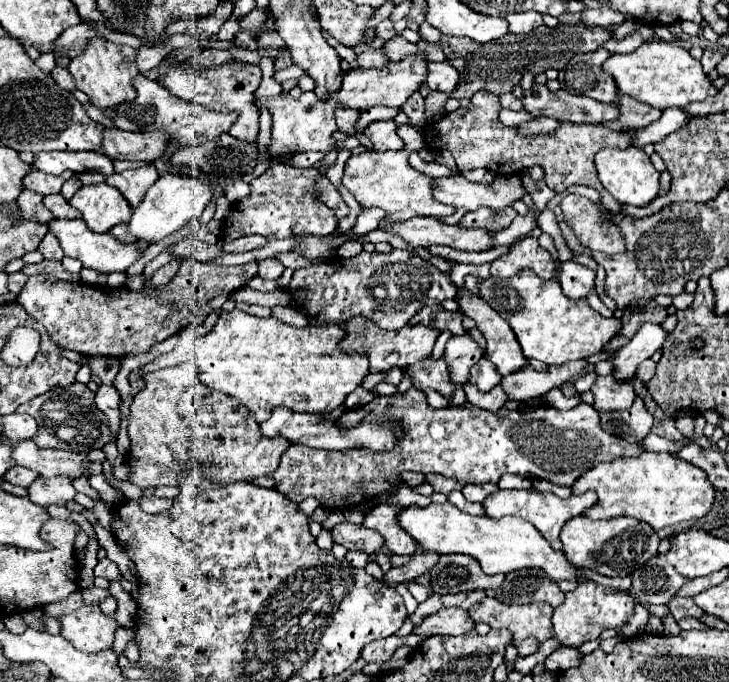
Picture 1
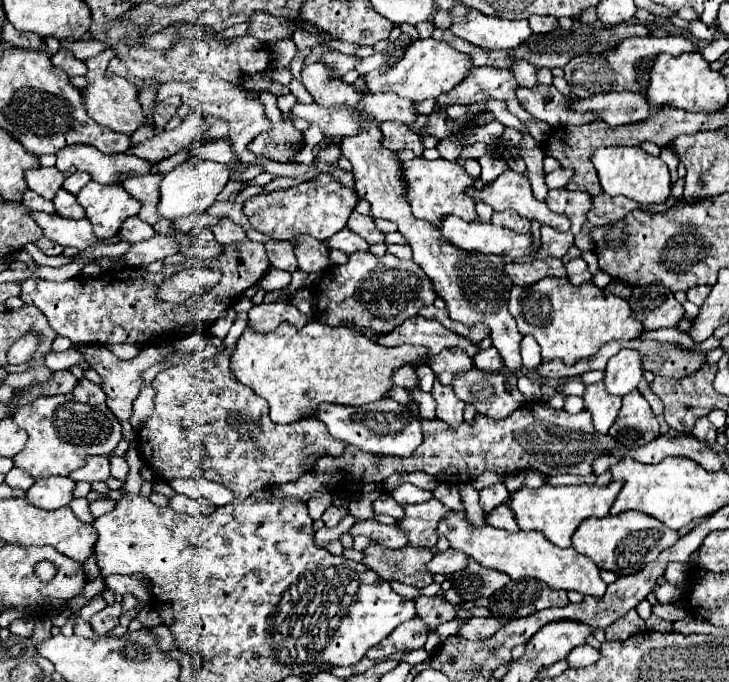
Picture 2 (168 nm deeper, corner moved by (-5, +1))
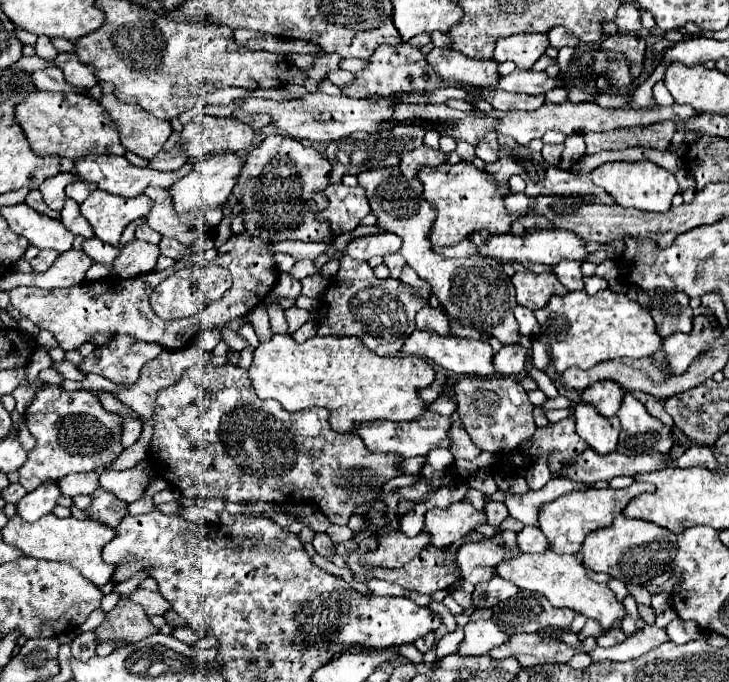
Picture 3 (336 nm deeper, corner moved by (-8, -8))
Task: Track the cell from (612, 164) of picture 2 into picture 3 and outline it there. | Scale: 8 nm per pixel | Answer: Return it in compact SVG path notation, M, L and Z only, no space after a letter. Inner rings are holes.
M605 162L591 172L595 186L601 186L623 208L639 208L645 212L667 212L671 198L679 190L675 176L653 162Z

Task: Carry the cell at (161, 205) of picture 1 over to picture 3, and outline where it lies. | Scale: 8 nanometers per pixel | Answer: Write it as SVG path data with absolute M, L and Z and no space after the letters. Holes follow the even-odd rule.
M233 152L213 154L205 160L195 162L193 170L169 188L175 212L183 214L183 212L191 212L191 210L207 210L207 208L223 206L227 202L235 182L237 182L237 176L239 176L241 168L243 168L243 160Z

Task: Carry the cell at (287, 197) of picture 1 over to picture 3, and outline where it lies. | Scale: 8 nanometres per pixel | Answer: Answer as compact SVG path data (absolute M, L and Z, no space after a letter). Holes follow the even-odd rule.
M331 184L325 188L325 196L329 206L317 214L317 220L329 220L333 236L355 230L361 218L371 212L365 190L361 186L349 188L345 184Z

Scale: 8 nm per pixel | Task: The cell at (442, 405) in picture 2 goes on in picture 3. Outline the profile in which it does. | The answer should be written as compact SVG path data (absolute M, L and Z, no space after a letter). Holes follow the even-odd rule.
M453 412L451 414L451 432L449 432L449 440L451 440L451 454L455 458L463 458L463 460L473 460L479 456L479 448L471 442L463 422L459 420L459 414Z

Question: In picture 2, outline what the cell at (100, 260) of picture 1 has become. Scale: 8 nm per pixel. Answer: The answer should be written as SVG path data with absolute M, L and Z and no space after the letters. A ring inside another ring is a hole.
M32 211L32 219L40 225L44 235L56 241L62 247L76 247L84 251L86 247L96 245L96 235L92 233L92 225L88 219L64 219L60 215L48 215L40 211Z

